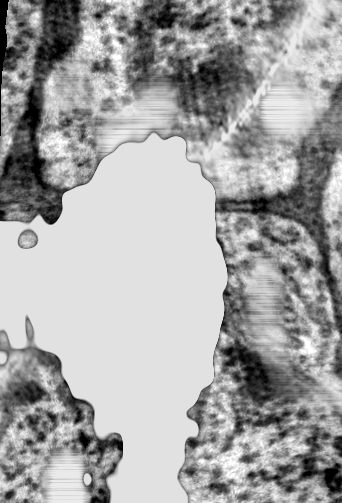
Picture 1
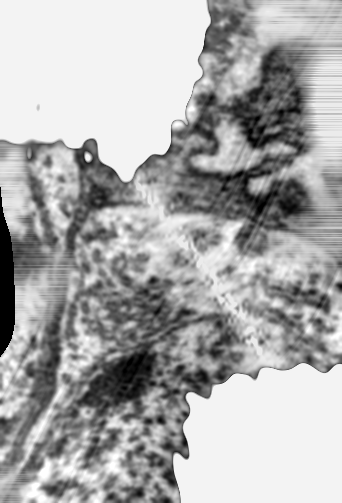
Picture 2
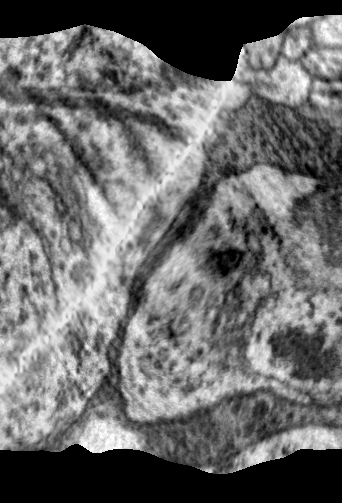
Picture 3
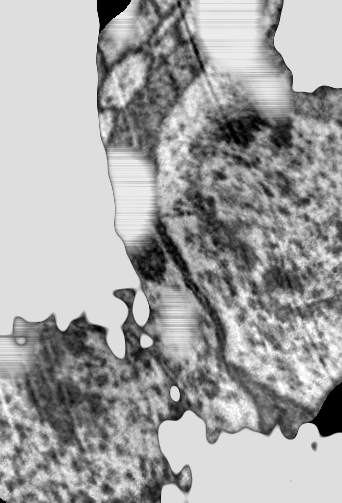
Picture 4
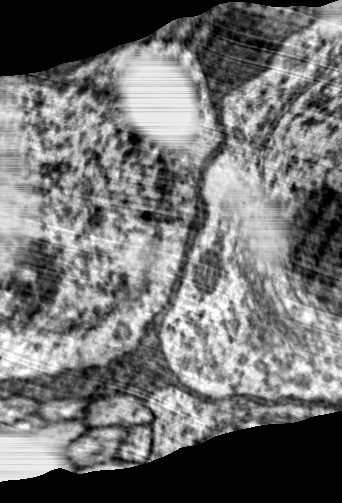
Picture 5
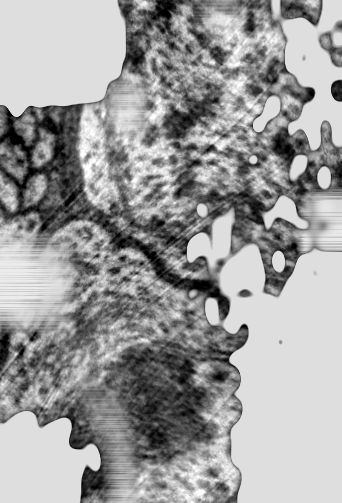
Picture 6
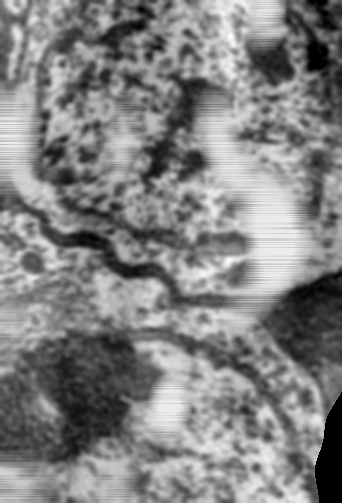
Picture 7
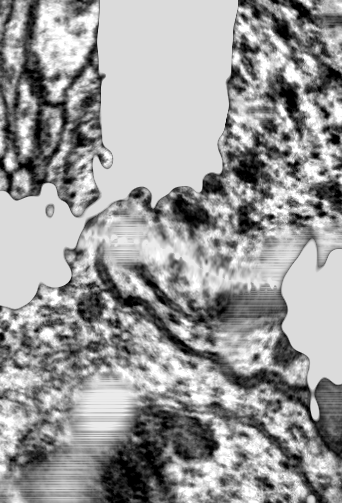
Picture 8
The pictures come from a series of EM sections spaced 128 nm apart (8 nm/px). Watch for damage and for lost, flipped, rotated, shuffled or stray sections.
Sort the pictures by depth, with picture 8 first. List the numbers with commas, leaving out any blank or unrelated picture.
8, 7, 6, 5, 4, 3, 2, 1

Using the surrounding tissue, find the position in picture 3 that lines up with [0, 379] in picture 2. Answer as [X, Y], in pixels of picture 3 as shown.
[1, 52]

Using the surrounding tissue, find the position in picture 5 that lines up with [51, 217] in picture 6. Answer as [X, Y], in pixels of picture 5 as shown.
[168, 388]

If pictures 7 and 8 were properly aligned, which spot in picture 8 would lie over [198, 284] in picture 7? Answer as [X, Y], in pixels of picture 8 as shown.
[260, 350]

